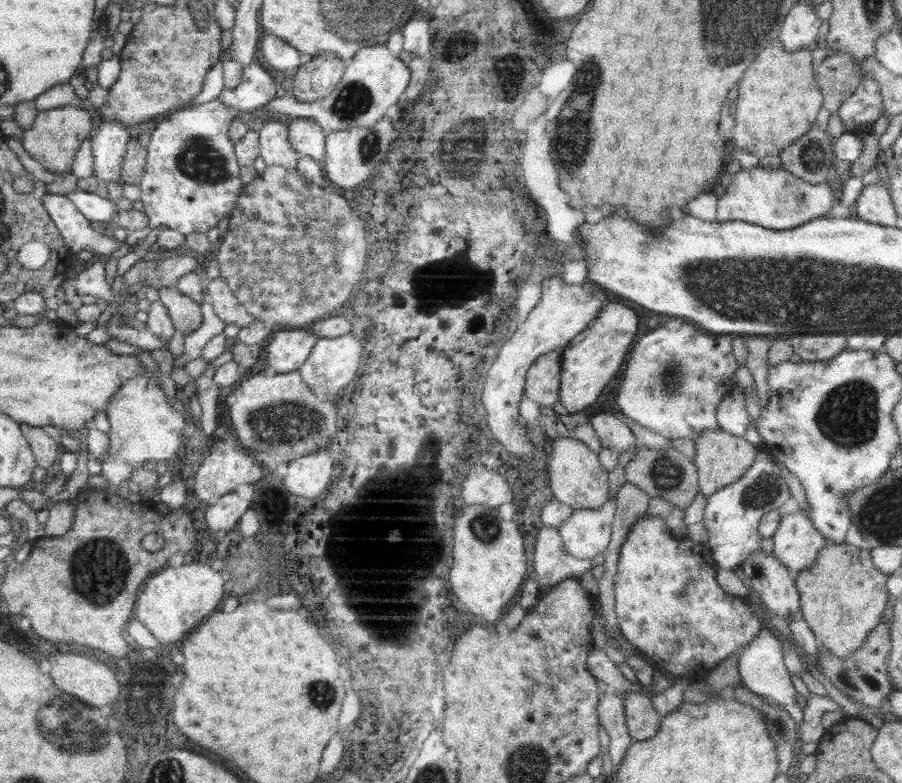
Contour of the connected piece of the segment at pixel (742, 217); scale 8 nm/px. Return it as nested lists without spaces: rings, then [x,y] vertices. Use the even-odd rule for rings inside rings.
[[[754,167],[734,173],[723,195],[717,197],[716,221],[741,221],[771,230],[794,229],[813,219],[830,215],[834,195],[828,181],[810,184],[786,169]]]

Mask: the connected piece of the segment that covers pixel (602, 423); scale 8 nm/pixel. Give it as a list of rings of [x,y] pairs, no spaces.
[[[612,411],[604,412],[604,414],[596,414],[592,420],[590,420],[595,433],[600,439],[602,447],[611,448],[616,451],[618,455],[622,452],[632,450],[638,446],[638,441],[632,433],[630,427],[626,422],[618,419]]]

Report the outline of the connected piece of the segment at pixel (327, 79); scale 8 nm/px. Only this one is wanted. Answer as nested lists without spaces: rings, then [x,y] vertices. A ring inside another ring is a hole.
[[[321,50],[306,65],[299,65],[292,79],[292,94],[301,103],[325,99],[344,74],[346,62],[335,52]]]

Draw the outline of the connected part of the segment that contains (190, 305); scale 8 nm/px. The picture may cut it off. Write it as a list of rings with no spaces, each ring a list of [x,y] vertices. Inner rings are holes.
[[[162,287],[162,289],[158,291],[160,297],[159,301],[167,308],[175,330],[180,330],[182,335],[187,335],[188,333],[194,332],[200,324],[202,324],[203,316],[200,304],[182,294],[175,287]]]

